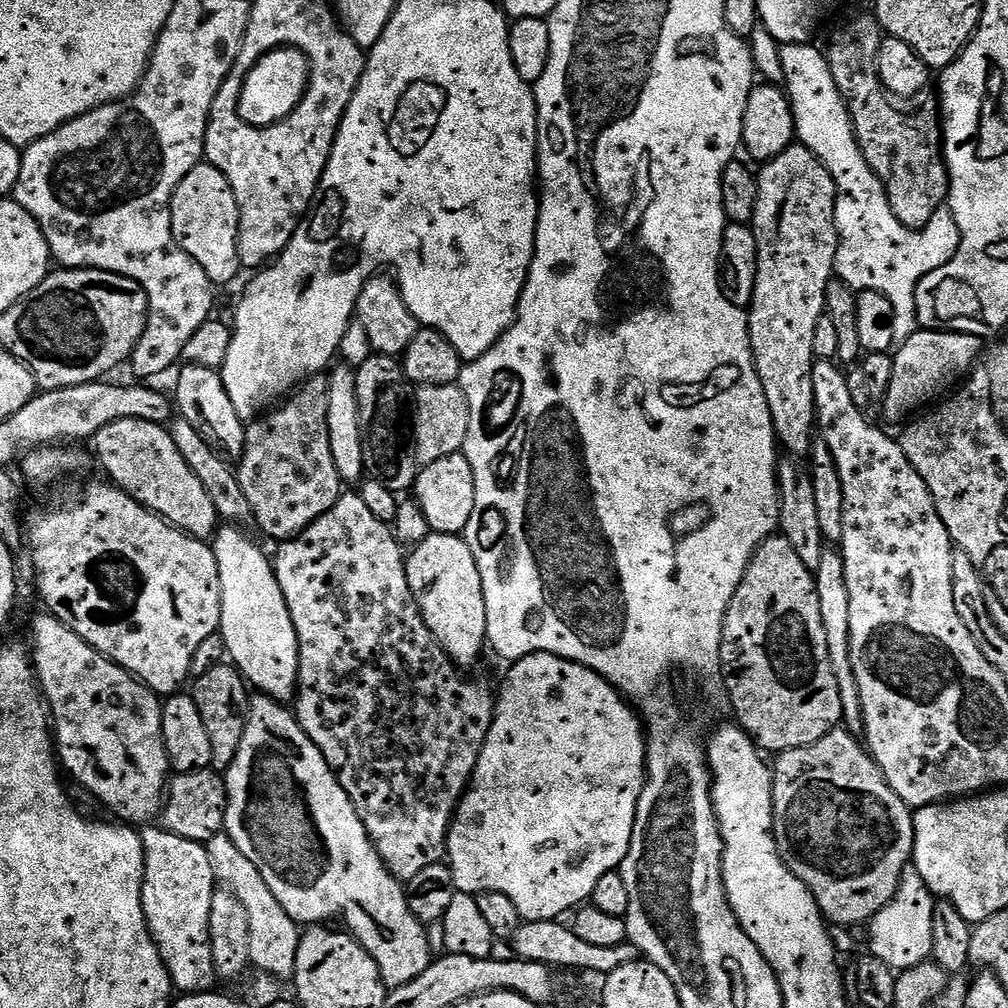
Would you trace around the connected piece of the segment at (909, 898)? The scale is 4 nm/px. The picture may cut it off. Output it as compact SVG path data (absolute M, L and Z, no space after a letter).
M909 863L898 882L894 898L878 914L874 914L866 931L872 937L868 940L867 951L874 958L882 958L886 966L893 968L897 974L910 970L919 964L932 960L934 950L934 906L937 897L926 886L922 874L918 874L916 865Z

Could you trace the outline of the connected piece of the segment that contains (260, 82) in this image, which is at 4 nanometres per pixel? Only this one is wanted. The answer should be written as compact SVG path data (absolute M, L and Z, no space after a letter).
M276 48L267 52L247 75L239 99L238 112L248 125L262 128L284 120L296 108L308 88L308 58L296 48Z

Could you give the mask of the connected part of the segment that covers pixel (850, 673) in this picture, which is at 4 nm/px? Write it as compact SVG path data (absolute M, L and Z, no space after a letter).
M825 547L818 570L815 572L818 610L822 610L822 626L826 629L826 646L830 654L830 666L834 670L834 679L838 682L838 694L842 697L842 724L853 736L864 735L864 715L862 698L852 665L850 654L850 590L846 590L846 566L843 551Z

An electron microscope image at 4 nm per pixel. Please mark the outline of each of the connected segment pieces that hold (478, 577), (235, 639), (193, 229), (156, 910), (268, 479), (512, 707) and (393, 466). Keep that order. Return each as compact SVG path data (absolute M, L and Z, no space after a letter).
M433 534L409 552L412 553L407 553L404 569L426 626L434 634L442 650L458 666L467 668L470 664L478 663L484 648L486 652L488 627L482 574L478 574L470 546L460 534Z
M240 526L221 527L212 544L222 590L218 635L224 640L227 659L257 693L288 702L296 695L300 669L294 622L286 598L282 598L282 586L278 586L269 553L267 556L244 532L247 531Z
M201 162L178 182L172 195L172 229L174 238L202 270L212 279L213 285L228 284L239 272L242 272L238 254L238 230L240 229L240 211L234 198L234 190L214 165Z
M163 827L143 829L143 912L148 931L171 976L173 987L182 994L206 992L217 981L210 948L210 909L218 881L205 845L182 838Z
M328 376L308 377L280 406L277 412L261 415L245 427L244 454L235 469L250 502L255 527L273 536L276 542L302 534L342 495L342 481L338 466L334 466L330 430L326 426L326 410L330 406Z
M536 652L533 656L515 661L509 668L512 669L509 670L500 692L498 688L498 695L495 697L496 711L490 734L486 734L484 749L478 758L478 766L468 789L460 799L456 813L452 815L452 825L448 827L446 863L454 874L457 892L501 892L506 894L506 898L510 898L510 902L514 902L514 906L518 906L521 921L555 920L563 917L563 912L571 913L585 902L591 901L594 886L598 886L598 878L602 878L602 874L617 871L626 858L632 841L638 802L646 779L646 728L637 709L617 692L613 684L609 684L586 666L575 664L572 660L563 660L560 656L551 656L549 652Z
M373 354L356 369L364 463L375 479L397 494L404 494L415 485L422 467L416 457L416 409L409 384L401 361L394 356Z

